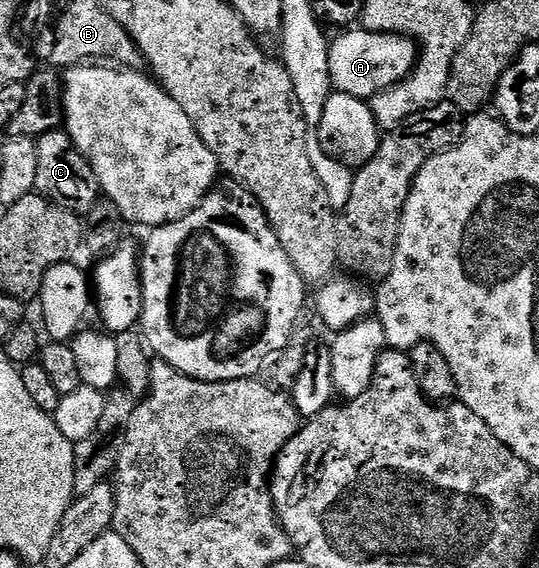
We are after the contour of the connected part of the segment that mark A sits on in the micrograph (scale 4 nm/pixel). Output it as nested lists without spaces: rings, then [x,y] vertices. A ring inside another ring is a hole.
[[[347,30],[344,36],[339,36],[330,41],[329,44],[329,74],[331,75],[331,82],[336,92],[344,92],[345,94],[353,95],[358,99],[364,101],[370,101],[372,96],[376,96],[378,92],[383,92],[387,88],[392,88],[395,84],[400,84],[404,78],[411,73],[412,68],[415,67],[417,63],[417,44],[416,41],[408,38],[403,34],[392,34],[386,30],[363,30],[367,32],[351,32],[355,30]]]

